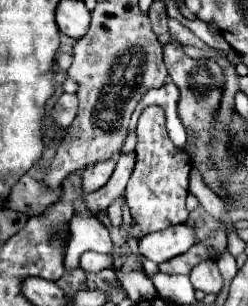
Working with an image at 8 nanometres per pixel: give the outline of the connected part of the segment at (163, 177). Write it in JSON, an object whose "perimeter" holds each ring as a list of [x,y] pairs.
{"perimeter":[[[147,107],[143,111],[137,123],[137,137],[137,165],[125,189],[125,199],[133,217],[133,227],[129,233],[135,239],[187,221],[189,211],[185,209],[185,199],[189,195],[189,173],[193,165],[185,149],[175,147],[167,137],[163,109]]]}

